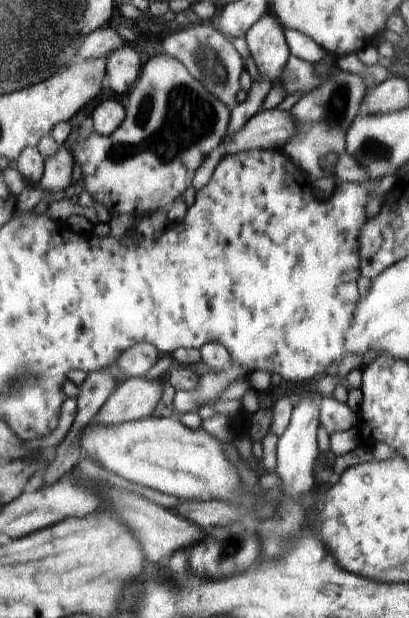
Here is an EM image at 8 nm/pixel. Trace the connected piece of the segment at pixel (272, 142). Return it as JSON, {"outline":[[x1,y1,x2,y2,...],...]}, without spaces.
{"outline":[[260,111,227,138,223,158,251,150,281,149,294,133,289,111]]}

